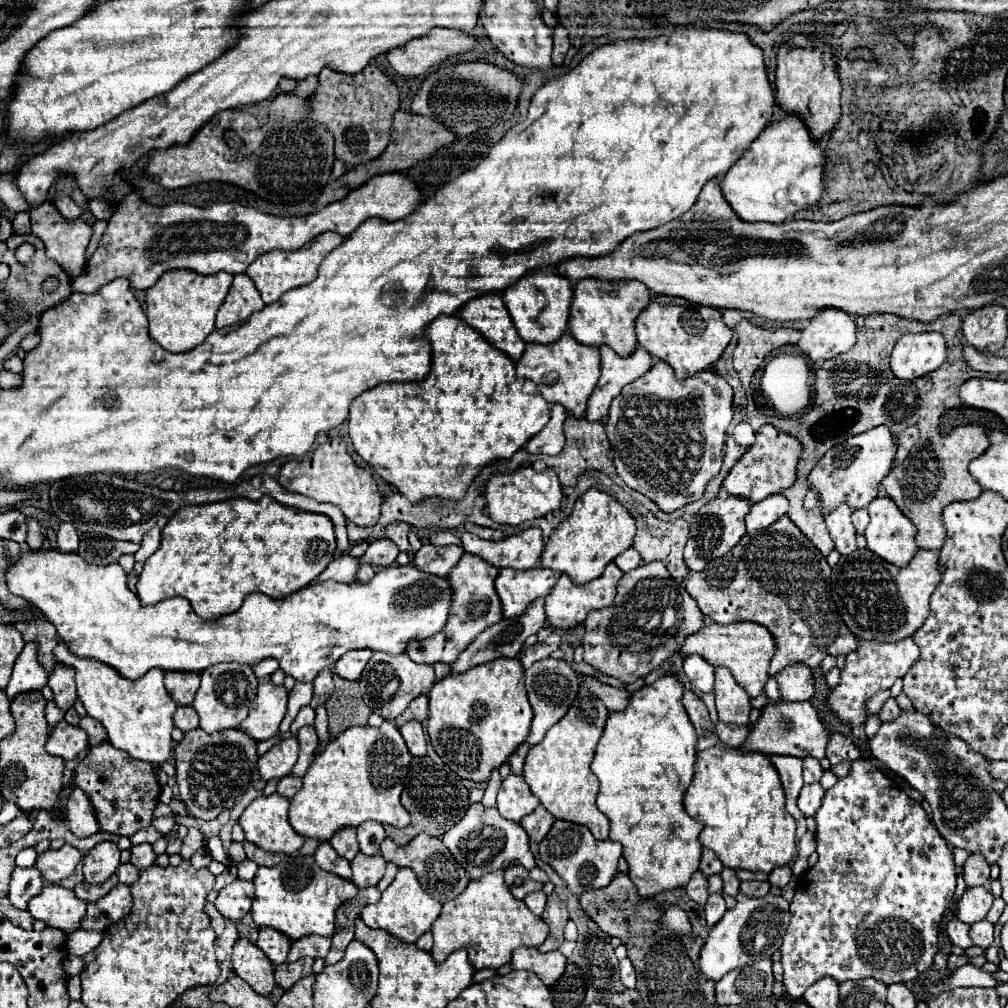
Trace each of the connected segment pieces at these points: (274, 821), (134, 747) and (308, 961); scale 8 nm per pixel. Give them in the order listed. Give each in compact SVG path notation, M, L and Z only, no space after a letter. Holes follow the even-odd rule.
M280 794L256 798L238 820L246 832L246 840L268 852L298 852L304 844L304 836L290 826L288 808L290 800Z
M66 644L54 648L54 658L60 664L76 668L78 696L86 712L102 722L112 746L144 762L164 764L172 758L172 716L176 712L176 702L164 688L164 672L160 668L152 668L152 672L146 672L140 680L128 680L108 664L74 656L68 652Z
M310 956L300 958L296 962L276 964L274 966L276 984L284 986L284 988L290 988L294 984L294 980L300 980L300 978L304 978L304 976L308 976L312 972L312 964L314 964L314 958L310 958ZM304 968L306 968L306 972L304 972Z

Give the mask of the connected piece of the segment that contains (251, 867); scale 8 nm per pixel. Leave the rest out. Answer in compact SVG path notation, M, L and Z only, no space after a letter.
M244 860L244 862L240 862L238 864L238 878L244 878L244 880L252 880L254 878L254 874L256 874L256 870L258 870L258 866L252 862L252 860Z

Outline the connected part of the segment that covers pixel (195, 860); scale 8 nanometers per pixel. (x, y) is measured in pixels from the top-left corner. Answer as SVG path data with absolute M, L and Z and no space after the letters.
M205 848L198 850L190 859L190 863L196 869L207 868L211 861L212 857L209 851Z

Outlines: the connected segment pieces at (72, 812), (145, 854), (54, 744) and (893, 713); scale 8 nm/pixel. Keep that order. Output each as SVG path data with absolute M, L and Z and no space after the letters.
M74 788L70 798L68 798L66 820L68 820L70 830L76 836L80 836L80 838L92 836L94 832L100 830L100 822L96 818L96 810L94 810L90 798L86 796L86 792L82 792L80 788Z
M138 844L138 846L132 846L132 858L130 862L138 868L138 870L144 870L148 866L154 864L156 860L156 852L152 850L152 844Z
M62 720L52 730L52 734L46 742L46 752L60 756L64 760L72 760L82 750L86 750L86 746L88 746L88 734L80 726L72 726Z
M888 698L888 702L880 710L880 720L888 722L888 720L894 720L896 716L900 716L900 714L902 714L902 710L900 710L896 698Z

